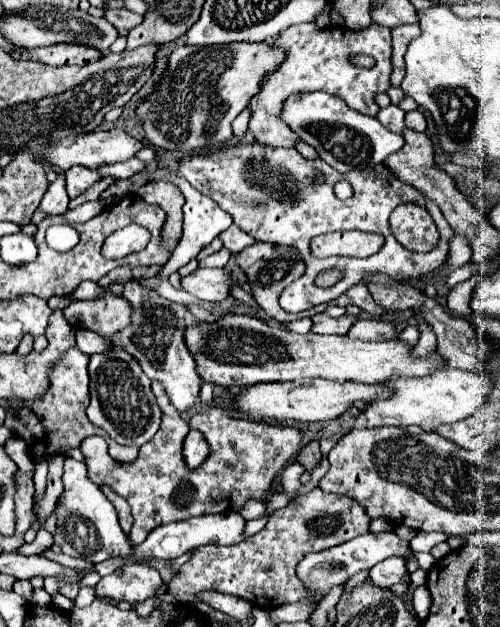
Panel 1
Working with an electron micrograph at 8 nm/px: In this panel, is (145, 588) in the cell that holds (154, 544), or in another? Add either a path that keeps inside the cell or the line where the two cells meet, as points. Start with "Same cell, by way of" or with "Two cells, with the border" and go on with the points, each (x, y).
Two cells, with the border (102, 578), (111, 575), (111, 573), (125, 565), (138, 564), (140, 562), (148, 563)

